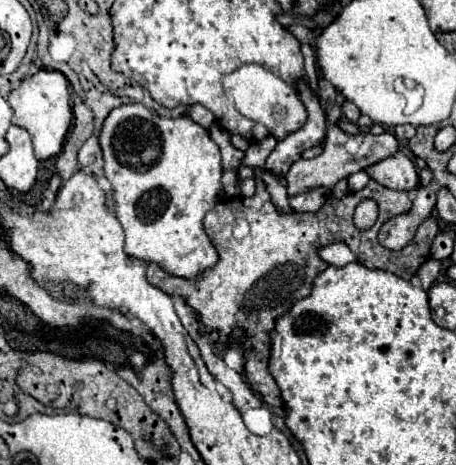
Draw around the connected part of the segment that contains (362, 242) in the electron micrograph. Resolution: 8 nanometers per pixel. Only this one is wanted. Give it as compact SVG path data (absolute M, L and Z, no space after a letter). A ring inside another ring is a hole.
M255 178L255 184L255 196L225 198L205 216L205 232L219 254L219 260L215 266L211 266L211 270L205 270L199 280L187 280L175 274L167 274L167 270L151 262L147 268L147 280L167 292L171 298L183 296L187 304L199 312L203 332L219 330L221 340L227 342L237 340L235 336L227 338L231 332L237 334L237 330L243 330L245 346L249 348L245 380L249 382L251 390L263 398L263 402L281 408L281 390L267 368L271 350L269 332L275 326L275 318L285 314L295 300L305 298L311 292L315 276L327 268L327 264L319 258L317 250L327 242L343 240L363 266L389 270L399 278L411 280L417 268L431 256L431 244L439 234L439 224L435 218L427 218L415 234L415 248L407 246L399 252L393 252L377 242L377 232L391 216L409 212L411 198L407 192L389 190L375 180L369 180L369 184L359 192L349 192L343 198L327 196L325 204L317 212L285 214L279 212L271 202L263 178ZM365 198L373 198L379 204L379 224L363 232L353 224L353 210Z

